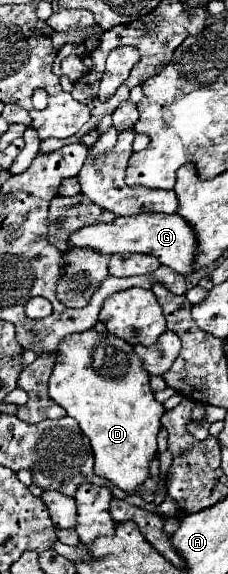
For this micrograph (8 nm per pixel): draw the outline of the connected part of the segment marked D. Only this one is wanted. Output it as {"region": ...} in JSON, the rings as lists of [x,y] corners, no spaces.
{"region":[[[96,329],[64,337],[56,349],[56,365],[50,375],[50,397],[78,421],[80,429],[90,439],[96,457],[94,473],[98,477],[112,481],[124,493],[134,493],[136,487],[148,479],[148,465],[156,455],[156,437],[160,431],[160,417],[164,415],[164,407],[154,399],[144,363],[134,353],[132,345],[108,331],[98,333]]]}

